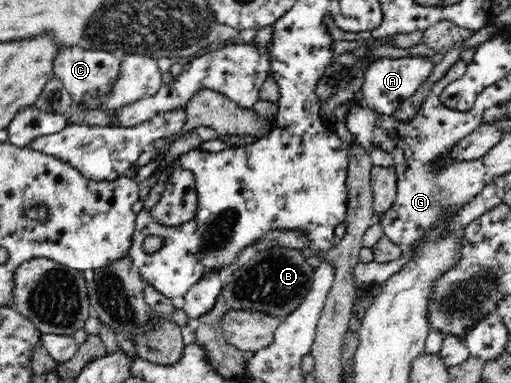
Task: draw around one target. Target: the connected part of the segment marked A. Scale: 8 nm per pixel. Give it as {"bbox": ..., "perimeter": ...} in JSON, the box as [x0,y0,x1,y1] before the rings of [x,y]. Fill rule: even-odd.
{"bbox":[362,56,435,115],"perimeter":[[[428,56],[405,58],[380,58],[367,66],[362,84],[363,102],[381,115],[393,115],[403,102],[425,86],[435,66],[435,59]]]}

